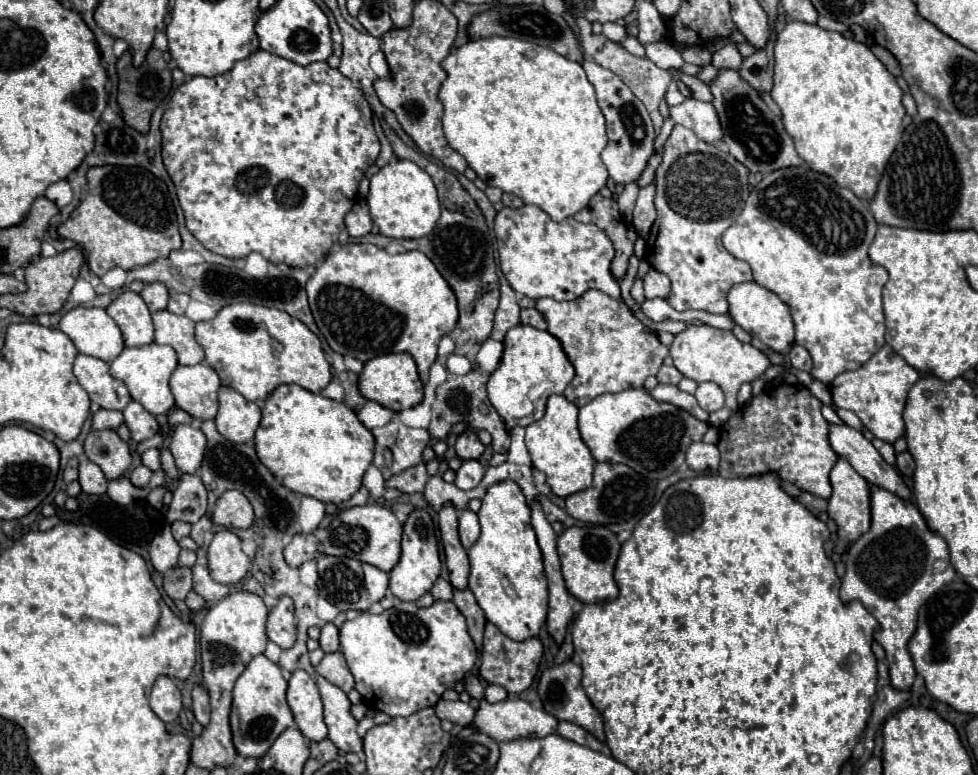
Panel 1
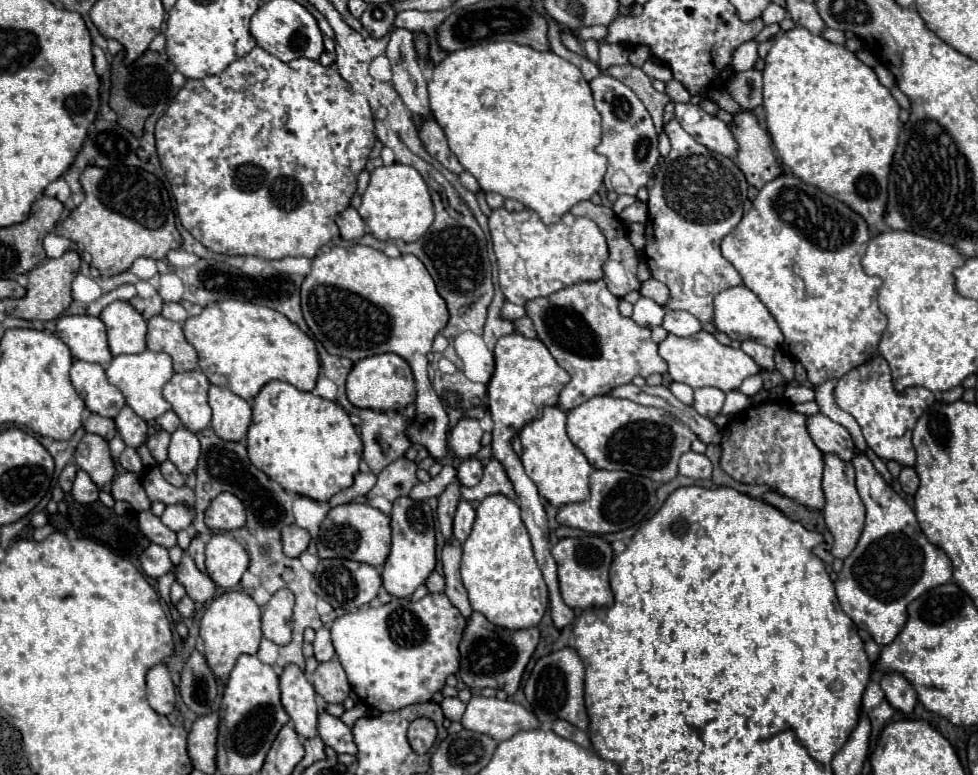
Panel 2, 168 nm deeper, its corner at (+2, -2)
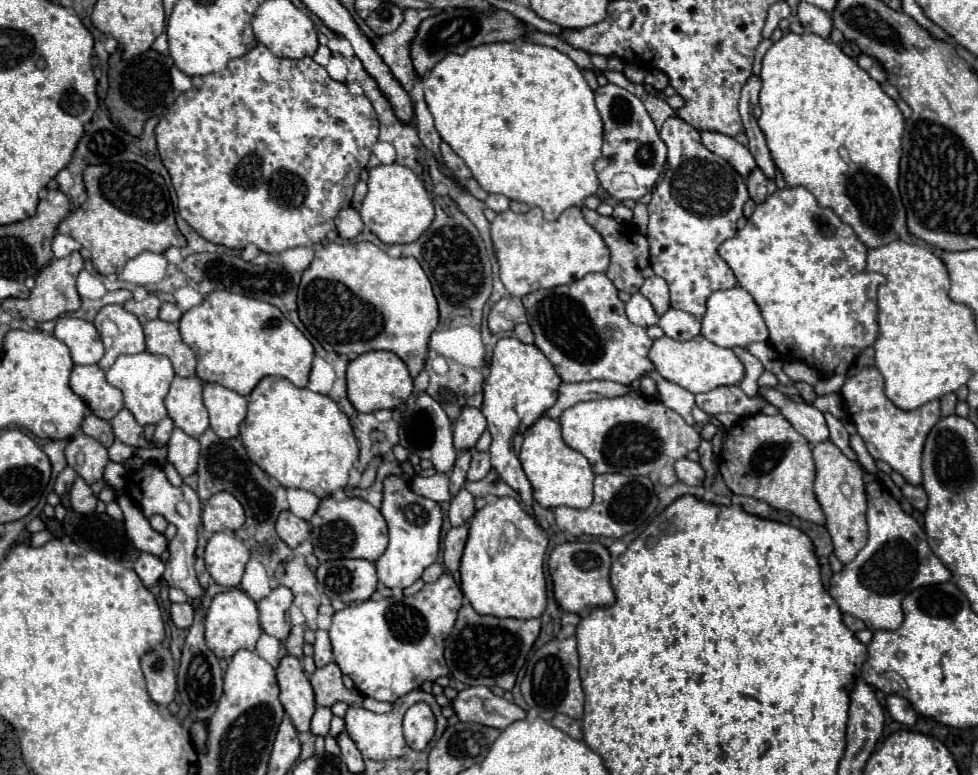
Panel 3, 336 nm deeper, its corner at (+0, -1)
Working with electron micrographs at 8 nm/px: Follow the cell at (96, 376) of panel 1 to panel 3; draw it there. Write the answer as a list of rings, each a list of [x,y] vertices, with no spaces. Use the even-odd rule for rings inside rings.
[[[73,366],[71,390],[83,398],[95,416],[111,420],[123,408],[123,394],[105,380],[105,372],[93,366]]]

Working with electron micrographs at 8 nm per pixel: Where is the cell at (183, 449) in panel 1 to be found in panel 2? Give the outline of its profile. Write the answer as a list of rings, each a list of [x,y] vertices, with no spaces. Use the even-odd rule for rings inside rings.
[[[179,427],[171,435],[169,445],[169,461],[179,469],[179,473],[189,475],[195,471],[199,459],[199,439],[185,427]]]

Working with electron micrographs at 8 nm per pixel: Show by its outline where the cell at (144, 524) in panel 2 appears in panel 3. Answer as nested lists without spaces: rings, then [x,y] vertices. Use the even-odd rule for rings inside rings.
[[[121,494],[117,504],[121,506],[121,510],[125,514],[125,530],[127,530],[127,536],[133,540],[133,544],[143,552],[161,556],[161,552],[167,550],[167,546],[169,546],[169,540],[165,538],[165,534],[151,528],[149,520],[141,512],[141,508],[127,494]]]

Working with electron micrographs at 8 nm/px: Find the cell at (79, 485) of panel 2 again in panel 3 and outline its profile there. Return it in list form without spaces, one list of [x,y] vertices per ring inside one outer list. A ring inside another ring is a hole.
[[[77,478],[71,488],[71,506],[75,512],[81,512],[81,514],[89,514],[97,506],[97,496],[93,494],[93,490],[83,478]]]

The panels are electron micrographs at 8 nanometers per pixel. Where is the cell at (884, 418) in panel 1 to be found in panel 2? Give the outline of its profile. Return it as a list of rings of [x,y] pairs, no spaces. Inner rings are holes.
[[[879,355],[873,363],[859,365],[839,379],[835,387],[835,401],[843,411],[855,417],[855,421],[861,425],[861,431],[869,449],[879,459],[897,461],[901,467],[915,465],[915,449],[911,443],[911,435],[923,411],[937,401],[931,391],[923,387],[913,387],[913,389],[907,389],[905,395],[899,395],[891,383],[889,365]]]

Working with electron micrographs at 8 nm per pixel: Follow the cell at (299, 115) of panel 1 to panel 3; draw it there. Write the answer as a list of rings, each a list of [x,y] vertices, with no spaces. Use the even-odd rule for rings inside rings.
[[[257,44],[245,56],[231,60],[223,72],[213,72],[207,76],[193,78],[193,90],[181,94],[155,128],[159,156],[165,168],[169,170],[171,182],[177,190],[181,218],[199,236],[203,236],[205,240],[213,244],[233,248],[233,250],[243,250],[247,244],[255,244],[261,252],[267,252],[267,254],[279,254],[287,248],[297,248],[297,246],[311,248],[315,242],[325,238],[327,230],[335,228],[333,220],[337,212],[350,206],[355,184],[359,180],[361,170],[369,162],[371,146],[377,142],[377,134],[379,134],[379,122],[377,122],[371,102],[365,96],[353,96],[347,84],[333,80],[327,74],[327,70],[319,66],[313,58],[299,58],[299,60],[277,58],[263,44]],[[323,214],[331,214],[331,226],[325,222]]]

